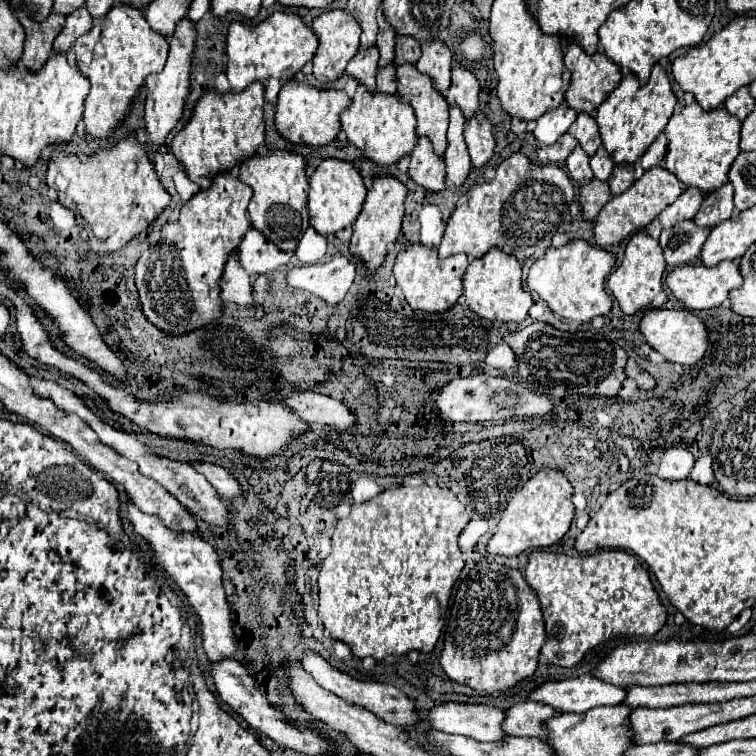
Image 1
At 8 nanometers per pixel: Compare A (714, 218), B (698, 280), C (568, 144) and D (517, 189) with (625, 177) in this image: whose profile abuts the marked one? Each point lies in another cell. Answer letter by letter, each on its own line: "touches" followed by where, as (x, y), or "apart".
A: apart
B: apart
C: apart
D: apart

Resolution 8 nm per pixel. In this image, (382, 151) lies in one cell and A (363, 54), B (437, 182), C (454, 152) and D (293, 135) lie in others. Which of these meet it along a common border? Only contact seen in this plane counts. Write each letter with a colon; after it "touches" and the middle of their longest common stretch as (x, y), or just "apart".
A: touches (366, 87)
B: touches (414, 145)
C: apart
D: touches (340, 113)

